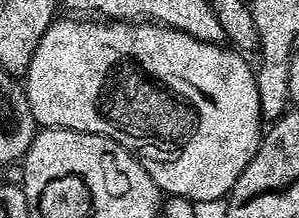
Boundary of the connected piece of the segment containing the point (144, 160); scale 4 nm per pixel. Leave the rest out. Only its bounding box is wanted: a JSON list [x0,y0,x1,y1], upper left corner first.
[23,18,263,202]

